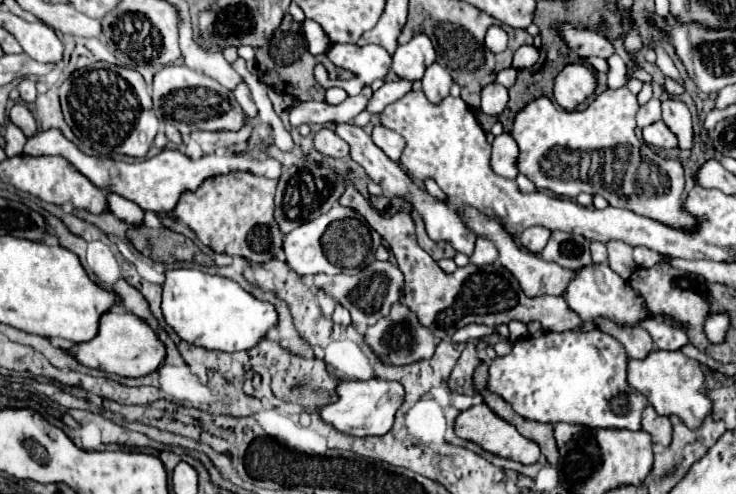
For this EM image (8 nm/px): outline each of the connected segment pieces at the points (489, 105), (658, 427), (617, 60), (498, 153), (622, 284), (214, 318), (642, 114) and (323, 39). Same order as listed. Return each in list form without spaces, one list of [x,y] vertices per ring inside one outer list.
[[[491,83],[481,91],[481,111],[487,115],[501,115],[501,111],[507,107],[507,101],[507,89],[499,83]]]
[[[651,405],[645,407],[641,423],[643,423],[643,431],[647,431],[653,437],[653,443],[659,443],[659,445],[665,445],[665,447],[671,443],[673,427],[671,427],[669,417],[657,415],[657,411]]]
[[[613,53],[611,57],[607,57],[607,65],[609,65],[609,71],[607,71],[607,79],[609,79],[609,87],[611,89],[617,89],[617,87],[623,87],[627,83],[627,67],[625,67],[625,61]]]
[[[501,133],[499,137],[495,137],[491,151],[491,169],[497,175],[505,179],[515,179],[519,175],[517,157],[519,157],[519,147],[509,133]]]
[[[593,263],[593,265],[585,265],[585,267],[577,269],[573,273],[573,279],[569,281],[563,297],[569,305],[569,309],[573,313],[577,313],[581,319],[581,325],[575,331],[593,331],[597,327],[595,319],[599,319],[599,317],[609,319],[621,327],[635,327],[641,321],[651,317],[651,311],[649,311],[643,295],[637,293],[615,271],[611,271],[611,267],[607,263],[599,263],[599,265]]]
[[[171,269],[165,277],[161,303],[165,321],[191,345],[229,353],[253,349],[279,321],[275,305],[253,297],[227,277],[201,273],[199,269]]]
[[[655,97],[651,101],[647,101],[645,105],[641,105],[637,111],[637,125],[639,127],[647,127],[659,119],[661,119],[661,107],[659,107],[659,99],[655,99]]]
[[[305,19],[305,21],[303,21],[303,33],[305,33],[305,39],[307,39],[309,51],[311,51],[313,55],[327,53],[327,49],[331,47],[331,39],[329,39],[327,33],[323,31],[323,27],[319,27],[319,23],[315,23],[315,21],[311,21],[311,19]]]

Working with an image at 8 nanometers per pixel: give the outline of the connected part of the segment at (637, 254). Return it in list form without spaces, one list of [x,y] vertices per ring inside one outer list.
[[[635,247],[633,257],[635,257],[635,263],[639,267],[653,267],[655,263],[659,263],[659,253],[651,251],[647,247]]]

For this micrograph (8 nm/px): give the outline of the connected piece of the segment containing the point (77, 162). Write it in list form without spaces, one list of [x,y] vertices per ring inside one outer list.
[[[47,129],[39,131],[37,135],[29,137],[23,149],[25,155],[61,155],[69,163],[73,163],[83,175],[87,175],[97,187],[105,191],[115,191],[123,195],[125,199],[131,199],[137,203],[143,211],[155,211],[155,213],[169,213],[179,203],[181,195],[187,191],[197,191],[207,179],[215,175],[225,175],[231,171],[251,171],[255,175],[263,177],[279,177],[281,175],[281,163],[271,157],[249,157],[249,155],[205,155],[197,161],[187,157],[181,151],[175,149],[163,149],[155,157],[132,158],[132,163],[117,161],[110,156],[85,155],[81,149],[77,149],[59,129]]]

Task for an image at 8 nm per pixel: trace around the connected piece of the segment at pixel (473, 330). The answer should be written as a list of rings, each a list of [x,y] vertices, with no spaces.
[[[467,325],[463,329],[459,329],[455,335],[453,335],[453,341],[471,341],[471,339],[481,339],[485,335],[491,335],[495,333],[495,327],[489,327],[489,325]]]

